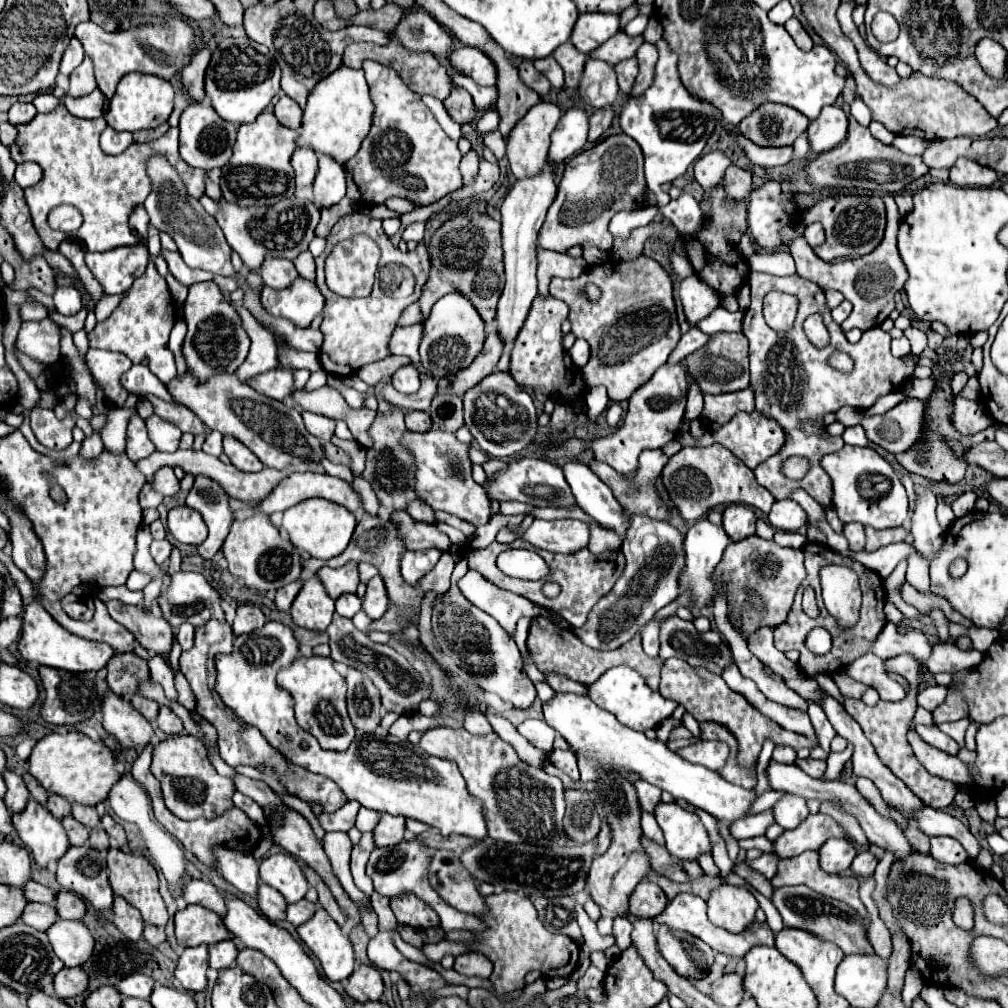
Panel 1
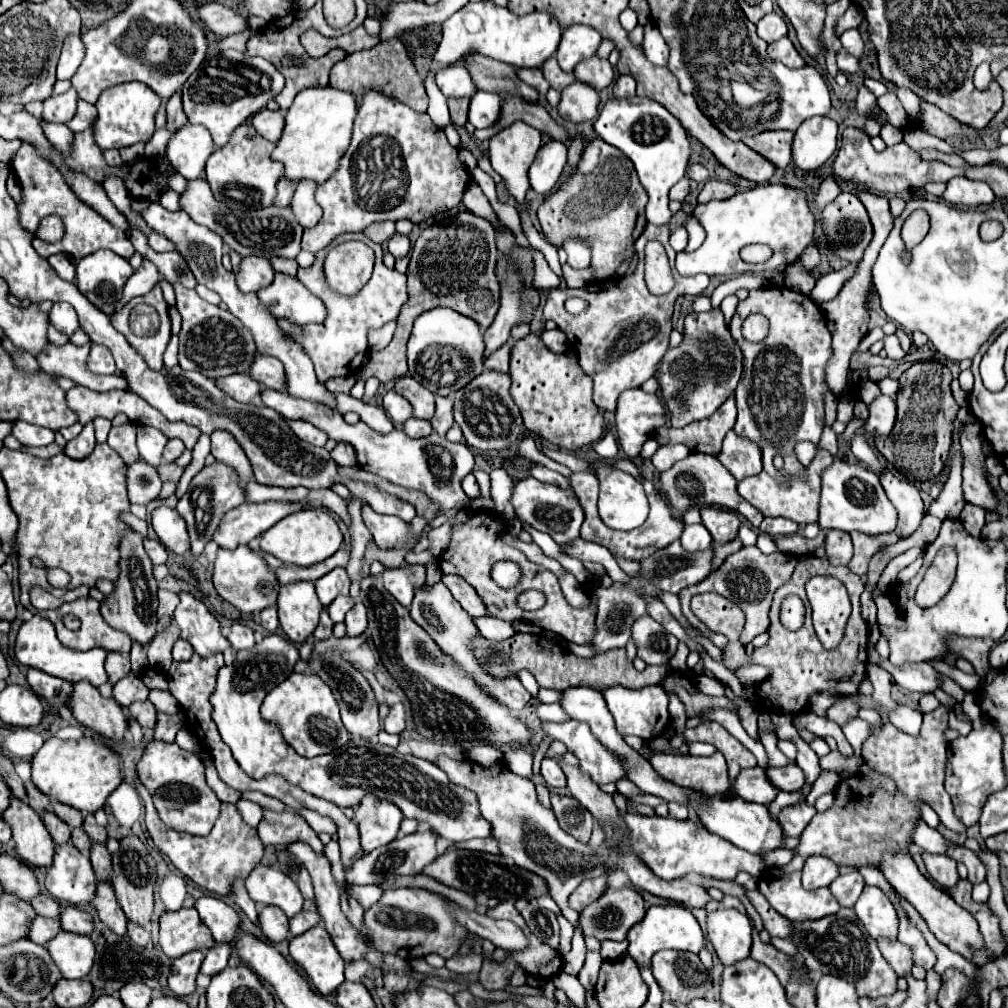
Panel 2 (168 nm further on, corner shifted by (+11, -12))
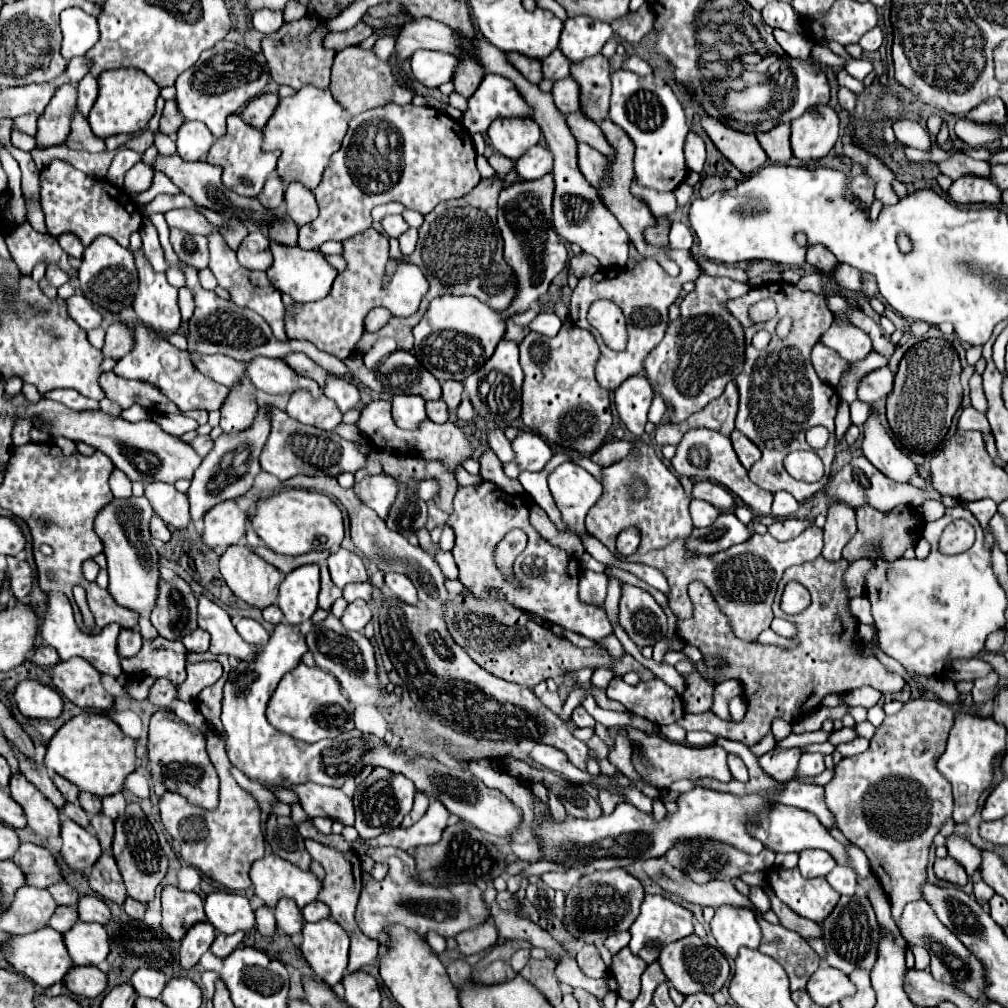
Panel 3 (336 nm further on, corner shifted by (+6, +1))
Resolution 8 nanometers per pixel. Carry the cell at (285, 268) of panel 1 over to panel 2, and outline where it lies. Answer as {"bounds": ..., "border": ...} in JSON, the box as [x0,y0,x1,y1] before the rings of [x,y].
{"bounds":[236,257,274,293],"border":[[[244,257],[240,261],[238,273],[236,273],[236,285],[240,291],[250,293],[258,291],[264,285],[270,285],[274,279],[274,269],[268,259],[264,257]]]}

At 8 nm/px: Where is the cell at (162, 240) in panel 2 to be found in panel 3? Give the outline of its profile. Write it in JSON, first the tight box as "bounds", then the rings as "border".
{"bounds":[165,210,211,236],"border":[[[169,210],[165,212],[165,220],[169,228],[179,228],[189,234],[203,234],[207,236],[211,232],[211,224],[207,222],[205,216],[201,216],[195,210]]]}

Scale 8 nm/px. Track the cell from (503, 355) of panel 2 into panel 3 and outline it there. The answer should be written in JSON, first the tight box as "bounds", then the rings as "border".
{"bounds":[505,320,531,344],"border":[[[511,320],[507,322],[507,332],[505,332],[505,340],[513,340],[515,344],[519,344],[527,334],[529,334],[531,330],[527,328],[527,326],[517,326],[517,324],[513,324]]]}

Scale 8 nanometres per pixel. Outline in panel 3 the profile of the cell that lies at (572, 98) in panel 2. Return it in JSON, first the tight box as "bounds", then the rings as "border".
{"bounds":[553,76,581,114],"border":[[[567,76],[565,80],[557,80],[553,84],[553,98],[555,98],[555,104],[557,108],[567,114],[567,112],[577,112],[581,108],[581,88],[579,84]]]}

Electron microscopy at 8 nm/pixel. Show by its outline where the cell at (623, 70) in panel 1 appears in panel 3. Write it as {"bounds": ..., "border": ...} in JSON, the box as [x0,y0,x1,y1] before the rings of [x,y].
{"bounds":[623,56,653,76],"border":[[[629,56],[625,62],[623,62],[623,70],[629,70],[629,72],[635,72],[639,76],[647,76],[653,72],[653,68],[639,56]]]}

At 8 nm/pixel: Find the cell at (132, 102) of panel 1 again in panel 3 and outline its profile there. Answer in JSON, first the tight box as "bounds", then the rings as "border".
{"bounds":[89,68,159,138],"border":[[[135,68],[109,70],[99,76],[99,98],[89,112],[89,124],[95,136],[107,138],[121,132],[145,130],[155,114],[155,100],[159,98],[159,86],[145,76],[145,72]]]}

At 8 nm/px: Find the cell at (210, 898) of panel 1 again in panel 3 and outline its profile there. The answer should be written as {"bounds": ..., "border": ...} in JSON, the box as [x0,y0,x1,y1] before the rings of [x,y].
{"bounds":[205,892,255,934],"border":[[[211,892],[205,898],[207,920],[223,934],[233,934],[237,930],[251,930],[255,926],[255,912],[249,898],[235,892]]]}

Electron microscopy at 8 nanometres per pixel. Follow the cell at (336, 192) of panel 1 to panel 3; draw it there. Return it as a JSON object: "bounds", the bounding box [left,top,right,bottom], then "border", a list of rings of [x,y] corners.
{"bounds":[287,182,317,226],"border":[[[291,182],[287,186],[287,214],[293,218],[297,226],[309,224],[317,218],[317,200],[309,188],[299,182]]]}

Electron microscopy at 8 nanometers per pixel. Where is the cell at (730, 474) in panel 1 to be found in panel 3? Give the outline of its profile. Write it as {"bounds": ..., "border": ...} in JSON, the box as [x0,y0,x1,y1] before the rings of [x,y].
{"bounds":[671,428,773,516],"border":[[[707,428],[689,430],[683,436],[683,440],[677,444],[677,454],[671,458],[671,466],[675,468],[677,474],[683,474],[691,480],[711,480],[711,482],[717,482],[717,484],[729,488],[733,494],[737,494],[759,516],[767,516],[771,512],[773,494],[757,488],[747,478],[747,470],[741,466],[735,450],[731,446],[731,440],[727,436],[721,436],[719,432],[713,432],[713,430],[707,430]]]}

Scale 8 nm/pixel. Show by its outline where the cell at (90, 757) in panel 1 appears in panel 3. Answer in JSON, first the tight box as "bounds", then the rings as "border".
{"bounds":[45,712,135,798],"border":[[[83,712],[65,722],[49,740],[45,766],[73,782],[79,790],[103,798],[121,792],[123,780],[135,770],[135,742],[127,738],[111,718]]]}

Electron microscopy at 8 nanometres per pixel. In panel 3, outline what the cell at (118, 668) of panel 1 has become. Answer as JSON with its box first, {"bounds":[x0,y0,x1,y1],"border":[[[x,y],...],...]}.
{"bounds":[117,630,143,658],"border":[[[121,630],[119,640],[117,640],[117,652],[121,658],[133,658],[141,650],[141,644],[143,644],[143,640],[137,630],[135,632]]]}

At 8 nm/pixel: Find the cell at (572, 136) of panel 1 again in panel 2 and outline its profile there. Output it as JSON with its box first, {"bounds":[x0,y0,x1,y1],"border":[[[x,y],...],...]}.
{"bounds":[528,141,568,195],"border":[[[550,141],[540,147],[534,163],[528,169],[528,181],[536,193],[546,195],[556,185],[566,165],[566,149],[568,147],[560,141]]]}

